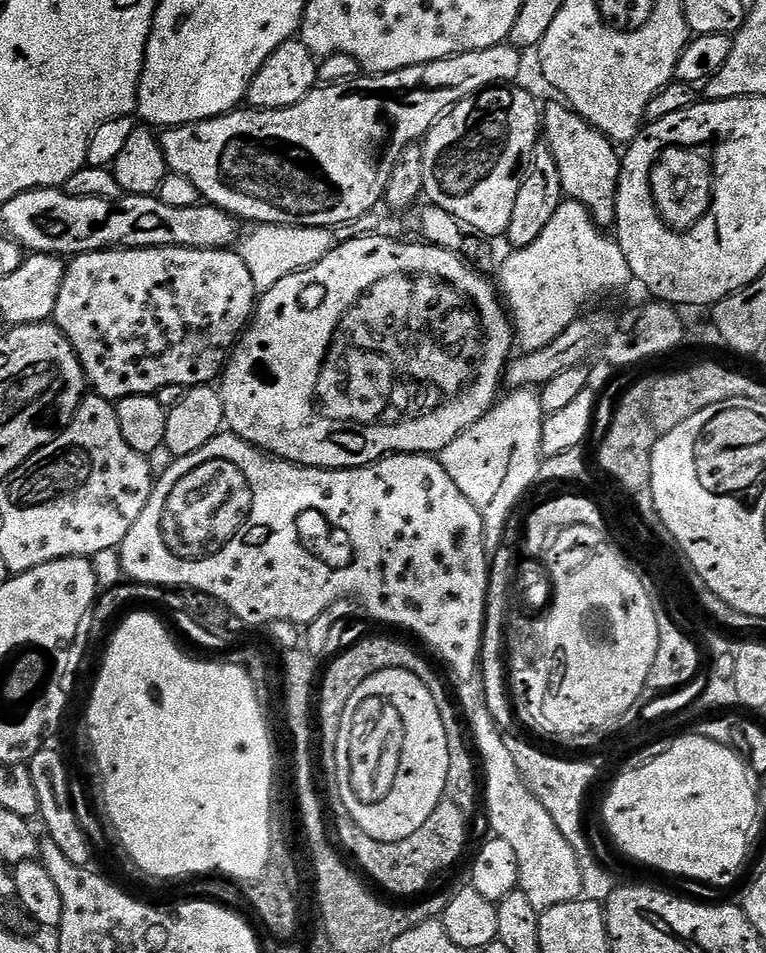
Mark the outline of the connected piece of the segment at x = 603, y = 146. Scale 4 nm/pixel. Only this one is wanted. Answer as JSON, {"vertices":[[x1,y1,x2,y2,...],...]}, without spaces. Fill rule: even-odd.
{"vertices":[[560,104,542,108,542,140,547,144,558,166,565,197,578,202,592,216,600,229,608,230,616,222,616,195,620,185,621,153,607,136,592,127,575,110],[617,152,617,153,616,153]]}

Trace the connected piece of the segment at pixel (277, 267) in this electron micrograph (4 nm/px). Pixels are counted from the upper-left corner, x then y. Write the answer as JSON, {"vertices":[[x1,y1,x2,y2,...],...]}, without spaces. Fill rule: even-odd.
{"vertices":[[262,224,251,229,253,232,239,241,238,251,242,262,246,262,246,270,250,270,250,278,254,278,257,293,270,291,282,278,290,278,290,274,306,270,336,247,337,234,331,228,303,228,293,224]]}

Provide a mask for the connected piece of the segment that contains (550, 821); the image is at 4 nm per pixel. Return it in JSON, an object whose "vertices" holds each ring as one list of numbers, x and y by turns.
{"vertices":[[474,688,466,702,474,740,480,754,482,776,486,778,486,812,491,832,497,839,513,847,519,864,519,889,526,894,536,912,545,912,554,906,582,896,583,880,577,856,566,838,558,833,554,818,526,787,518,766,505,746,503,733,497,729,484,704,483,691]]}

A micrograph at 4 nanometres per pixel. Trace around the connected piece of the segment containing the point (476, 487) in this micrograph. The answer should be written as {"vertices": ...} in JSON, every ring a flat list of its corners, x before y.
{"vertices":[[518,388,507,393,509,396,501,395,493,404,492,409,485,416,478,416,472,425,450,446,446,446,438,453,438,459,446,474,454,478,454,486,474,502,474,510,482,514,482,526,484,527,484,543,489,549,495,550,501,547,504,536,504,527,512,516,512,507,524,496,524,491,531,486,542,472,542,453,540,443,542,442,542,426,544,425,545,410,540,401,540,392,532,388]]}

